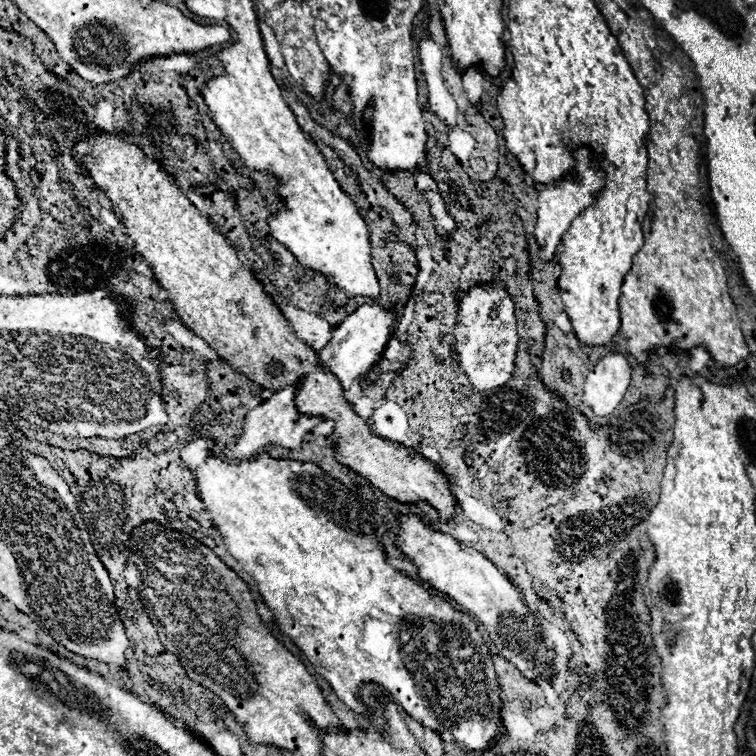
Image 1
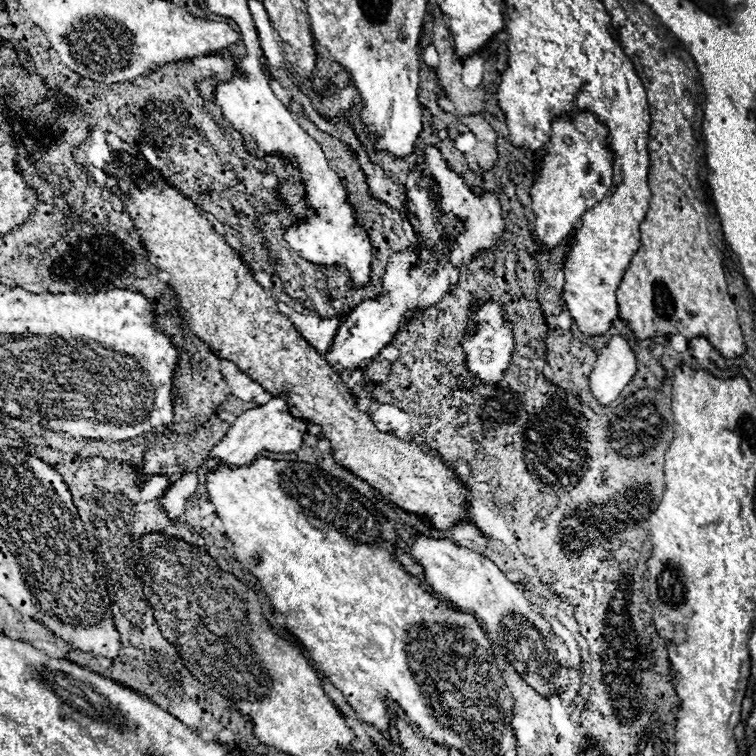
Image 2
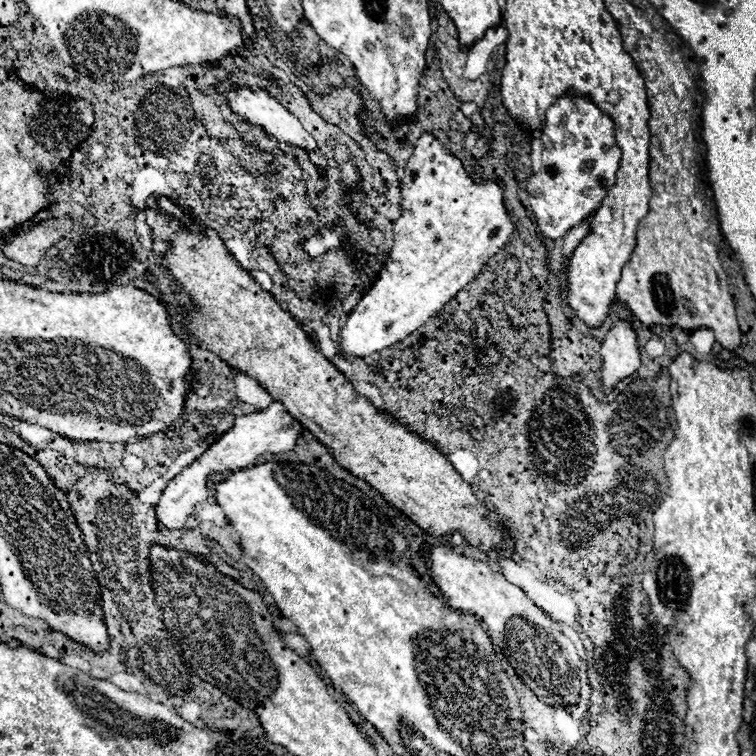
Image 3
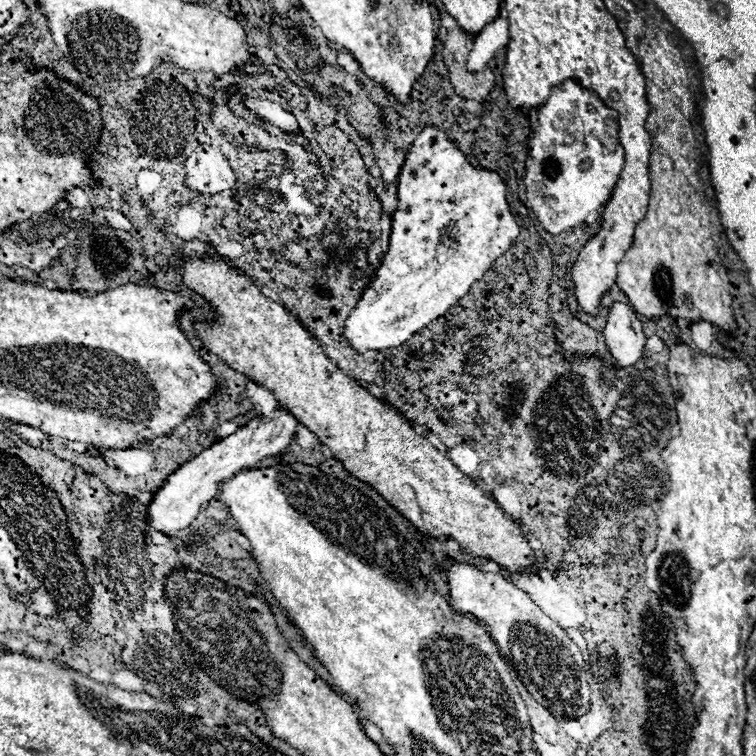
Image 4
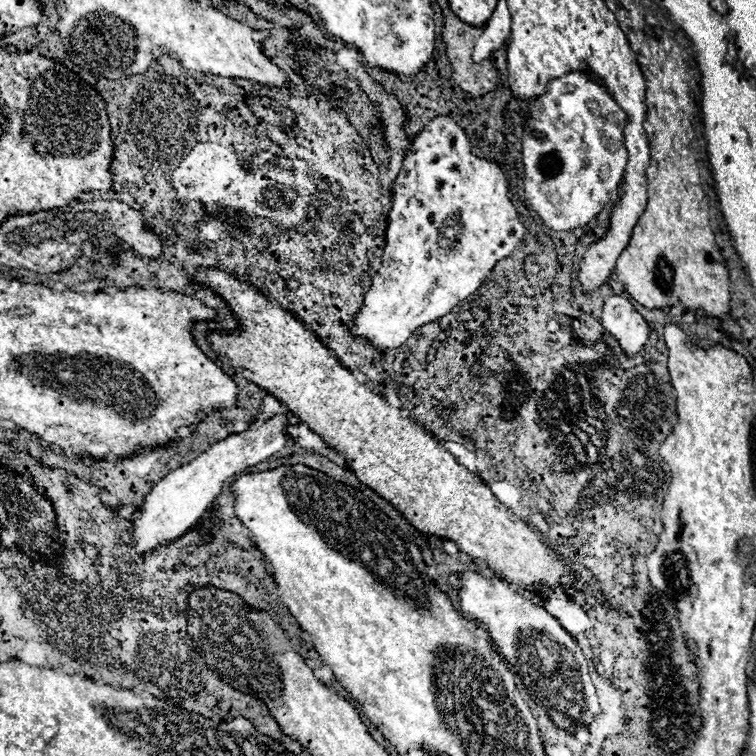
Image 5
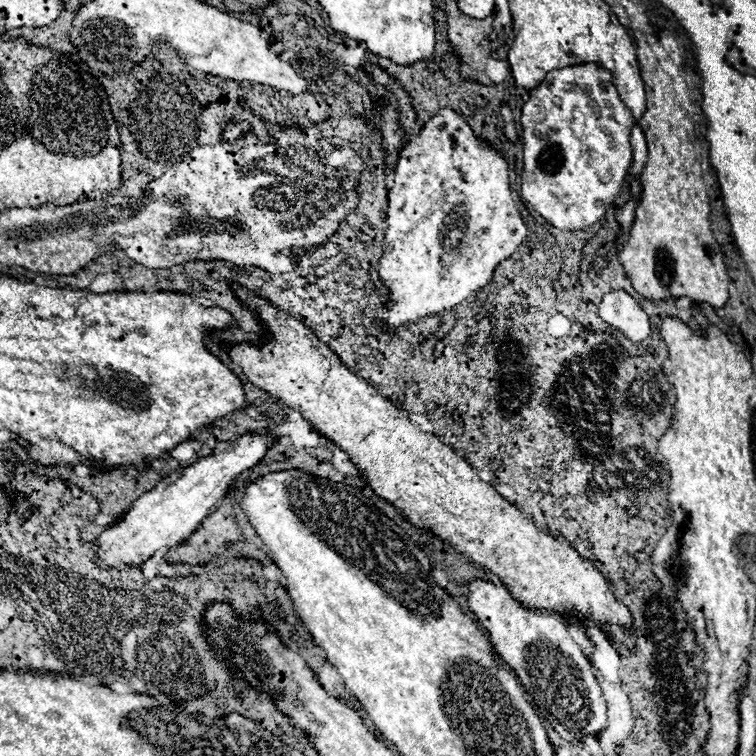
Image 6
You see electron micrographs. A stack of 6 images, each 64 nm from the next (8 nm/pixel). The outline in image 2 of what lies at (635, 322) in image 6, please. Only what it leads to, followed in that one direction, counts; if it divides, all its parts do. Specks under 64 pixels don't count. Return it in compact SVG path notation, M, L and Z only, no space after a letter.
M612 336L590 372L590 394L608 408L636 374L636 358L626 338Z

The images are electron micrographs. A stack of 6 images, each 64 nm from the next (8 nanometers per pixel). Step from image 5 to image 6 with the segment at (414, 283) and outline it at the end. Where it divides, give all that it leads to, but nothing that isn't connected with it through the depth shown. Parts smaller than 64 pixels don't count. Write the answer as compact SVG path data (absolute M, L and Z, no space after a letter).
M442 108L432 116L414 140L404 146L388 192L386 216L388 230L378 276L388 290L388 300L374 312L372 326L376 330L384 330L386 324L392 328L414 324L426 316L440 314L442 310L460 304L464 298L488 284L494 268L512 256L528 234L528 228L510 196L506 160L480 144L464 118L450 108Z

